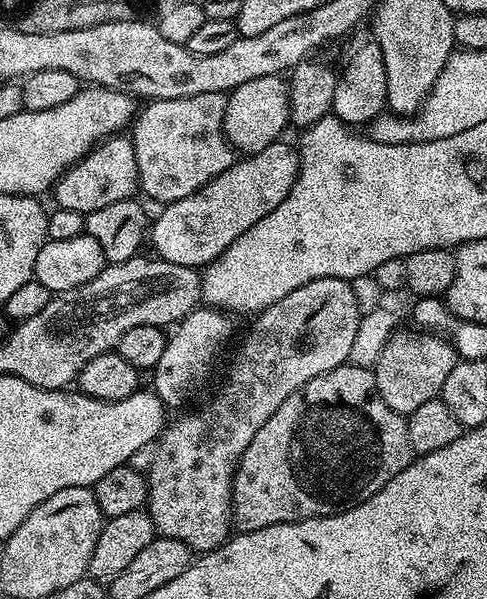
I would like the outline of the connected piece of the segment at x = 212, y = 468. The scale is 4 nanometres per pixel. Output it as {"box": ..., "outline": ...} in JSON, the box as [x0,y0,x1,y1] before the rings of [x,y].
{"box":[148,279,363,553],"outline":[[[317,279],[292,289],[288,297],[280,297],[272,305],[257,312],[250,332],[242,339],[242,348],[234,355],[222,388],[214,395],[211,403],[199,411],[190,411],[178,420],[167,422],[156,440],[154,464],[148,470],[148,514],[154,522],[155,532],[161,538],[184,541],[195,553],[215,551],[232,534],[232,497],[234,491],[234,468],[237,467],[244,449],[260,433],[260,425],[280,409],[280,405],[292,393],[296,393],[312,377],[328,373],[343,366],[352,353],[352,341],[363,314],[356,303],[350,283],[345,279]]]}

